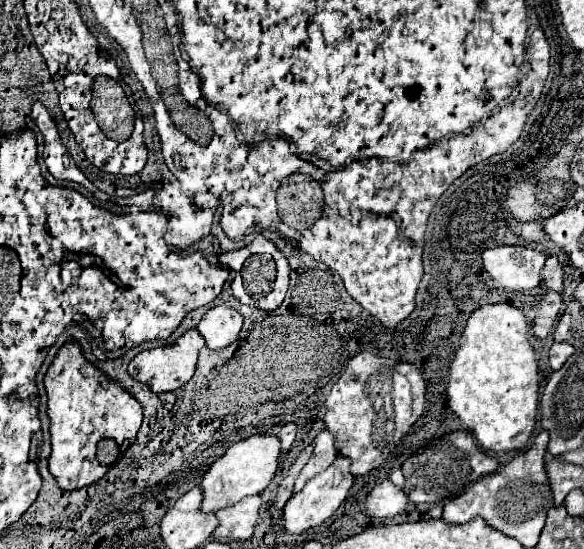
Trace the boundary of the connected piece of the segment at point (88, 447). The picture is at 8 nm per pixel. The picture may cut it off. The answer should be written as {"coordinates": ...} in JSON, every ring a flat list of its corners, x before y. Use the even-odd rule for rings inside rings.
{"coordinates":[[74,341,66,343,58,351,44,377,44,385,48,395,52,437,52,453,48,459,50,473,64,491,88,487,100,481,108,473,108,467,96,461,98,441,114,439,120,445,124,441,134,443,142,423,142,407,130,393,126,393,120,385,88,363,80,351,80,345]]}

